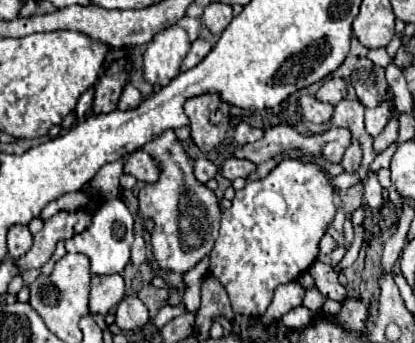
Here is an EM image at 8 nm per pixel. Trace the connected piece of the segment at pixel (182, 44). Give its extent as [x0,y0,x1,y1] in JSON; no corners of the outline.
[144,25,190,87]

